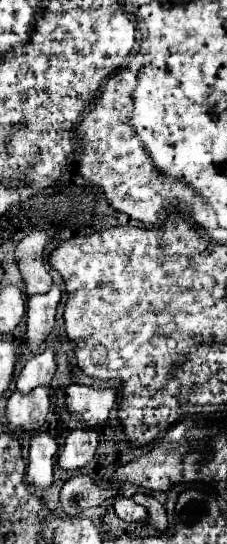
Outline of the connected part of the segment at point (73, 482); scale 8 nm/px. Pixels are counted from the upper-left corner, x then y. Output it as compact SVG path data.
M76 474L62 486L62 492L60 492L62 508L70 516L90 506L100 506L106 498L110 498L110 492L100 488L98 482L88 474Z

